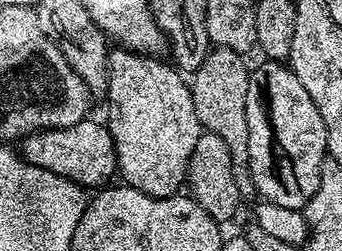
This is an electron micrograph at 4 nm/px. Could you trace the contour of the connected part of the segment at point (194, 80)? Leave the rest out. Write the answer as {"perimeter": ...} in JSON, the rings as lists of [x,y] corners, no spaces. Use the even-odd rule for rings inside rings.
{"perimeter":[[[214,47],[212,51],[192,72],[189,93],[202,129],[223,138],[227,150],[231,150],[231,166],[234,166],[241,164],[241,152],[249,152],[245,106],[245,87],[249,81],[249,72],[244,62],[241,61],[244,59],[238,53],[232,52],[230,48]]]}

